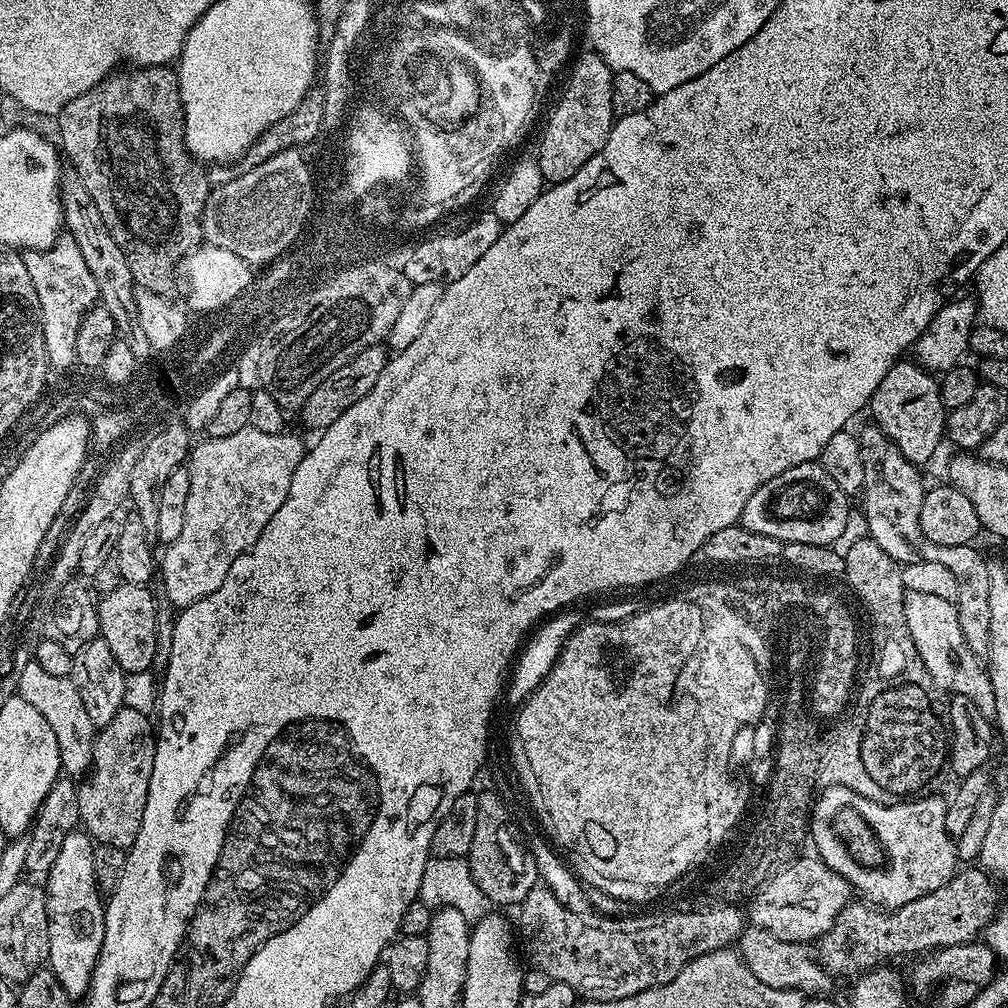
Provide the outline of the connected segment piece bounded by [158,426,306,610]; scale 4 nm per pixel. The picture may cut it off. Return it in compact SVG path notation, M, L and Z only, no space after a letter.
M249 426L238 430L238 434L230 434L228 438L208 436L197 448L195 445L191 449L186 461L186 467L190 470L190 494L186 497L186 519L182 525L182 534L178 534L176 541L166 545L158 560L158 578L164 582L164 592L168 595L169 600L167 603L173 609L183 610L192 605L195 600L201 600L214 594L214 590L218 590L218 586L222 586L222 581L225 580L226 574L230 571L230 566L234 566L234 558L238 558L242 553L252 549L254 542L258 542L262 530L266 530L266 522L270 522L270 518L274 518L274 514L278 514L278 506L282 506L282 502L286 502L290 482L294 482L294 470L298 470L298 462L302 462L306 451L306 444L303 444L298 437L288 435L287 431L278 434L262 434L262 430Z

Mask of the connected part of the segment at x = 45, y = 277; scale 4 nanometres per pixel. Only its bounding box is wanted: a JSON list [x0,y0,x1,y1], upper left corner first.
[23,238,100,369]

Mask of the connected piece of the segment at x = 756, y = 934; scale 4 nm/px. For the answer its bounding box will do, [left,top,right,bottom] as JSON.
[738,926,833,994]

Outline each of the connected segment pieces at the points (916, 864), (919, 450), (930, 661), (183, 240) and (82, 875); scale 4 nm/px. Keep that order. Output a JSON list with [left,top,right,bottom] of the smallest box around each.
[[810,784,958,910],[870,358,946,466],[904,590,995,721],[58,66,210,289],[46,830,105,998]]

